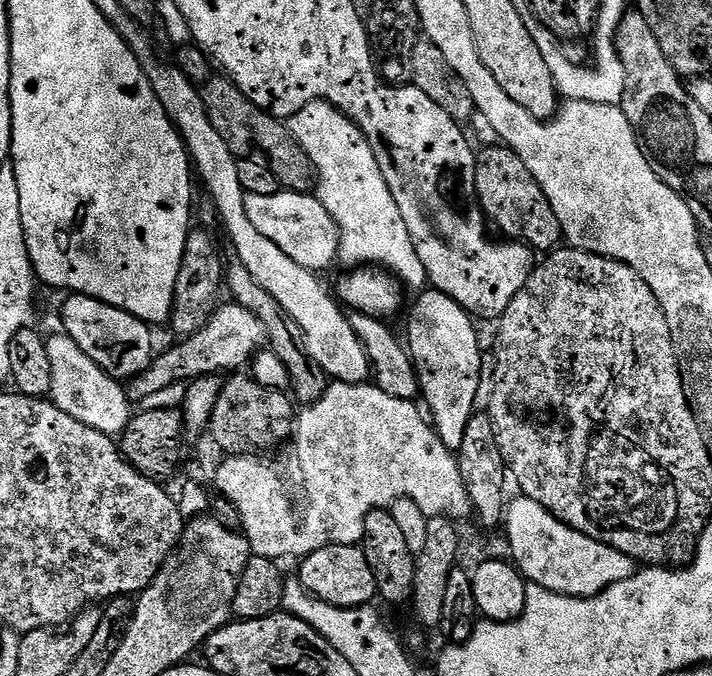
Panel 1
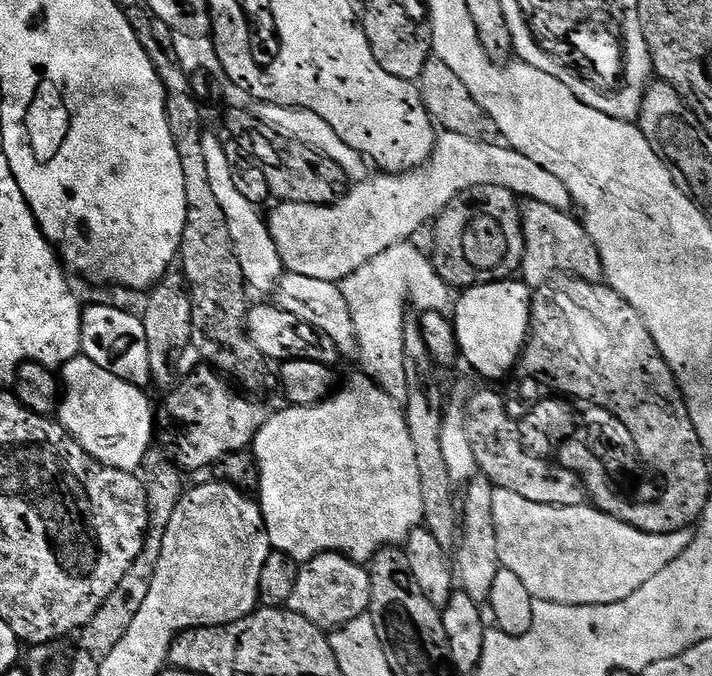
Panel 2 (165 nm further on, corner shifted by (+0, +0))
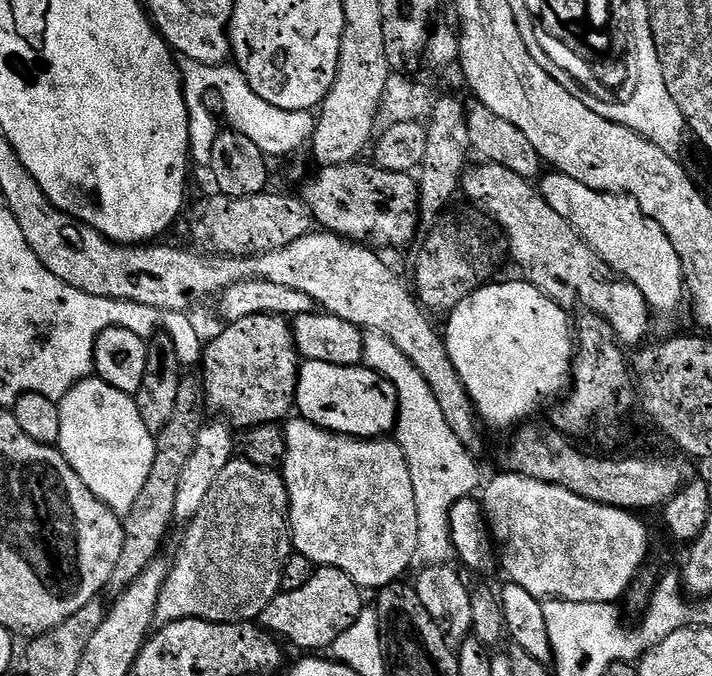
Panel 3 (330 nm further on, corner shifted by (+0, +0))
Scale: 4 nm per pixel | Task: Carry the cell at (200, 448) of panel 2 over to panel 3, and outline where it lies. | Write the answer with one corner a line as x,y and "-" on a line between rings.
250,314
241,320
223,325
225,328
205,343
202,357
204,398
209,409
217,412
233,429
247,430
263,424
280,424
289,419
296,408
296,378
300,374
302,357
292,338
291,323
285,317
270,314

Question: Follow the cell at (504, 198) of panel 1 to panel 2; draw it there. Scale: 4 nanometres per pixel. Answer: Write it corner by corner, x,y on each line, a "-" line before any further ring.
474,186
440,211
436,227
436,273
453,289
463,290
476,284
493,284
515,277
524,262
524,217
522,204
508,188

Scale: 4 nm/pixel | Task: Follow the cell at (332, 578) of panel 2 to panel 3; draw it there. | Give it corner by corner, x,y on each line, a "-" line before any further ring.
320,566
313,571
306,586
298,586
298,590
289,592
282,590
277,594
270,602
270,606
262,610
259,623
267,631
285,641
288,639
290,643
297,644
300,648
328,650
341,634
346,634
346,630
354,626
354,622
366,607
364,596
362,589
346,574
342,574
342,570

